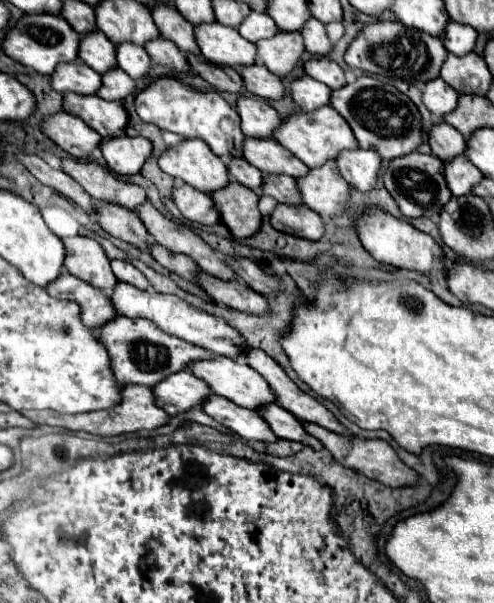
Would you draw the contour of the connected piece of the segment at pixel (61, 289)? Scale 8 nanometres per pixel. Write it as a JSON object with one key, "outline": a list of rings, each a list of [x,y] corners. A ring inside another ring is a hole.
{"outline":[[[70,272],[62,274],[54,284],[50,284],[48,294],[58,300],[72,300],[82,306],[82,322],[88,328],[100,328],[108,322],[112,322],[118,316],[118,310],[114,308],[108,294],[94,288],[92,284],[72,276]]]}

